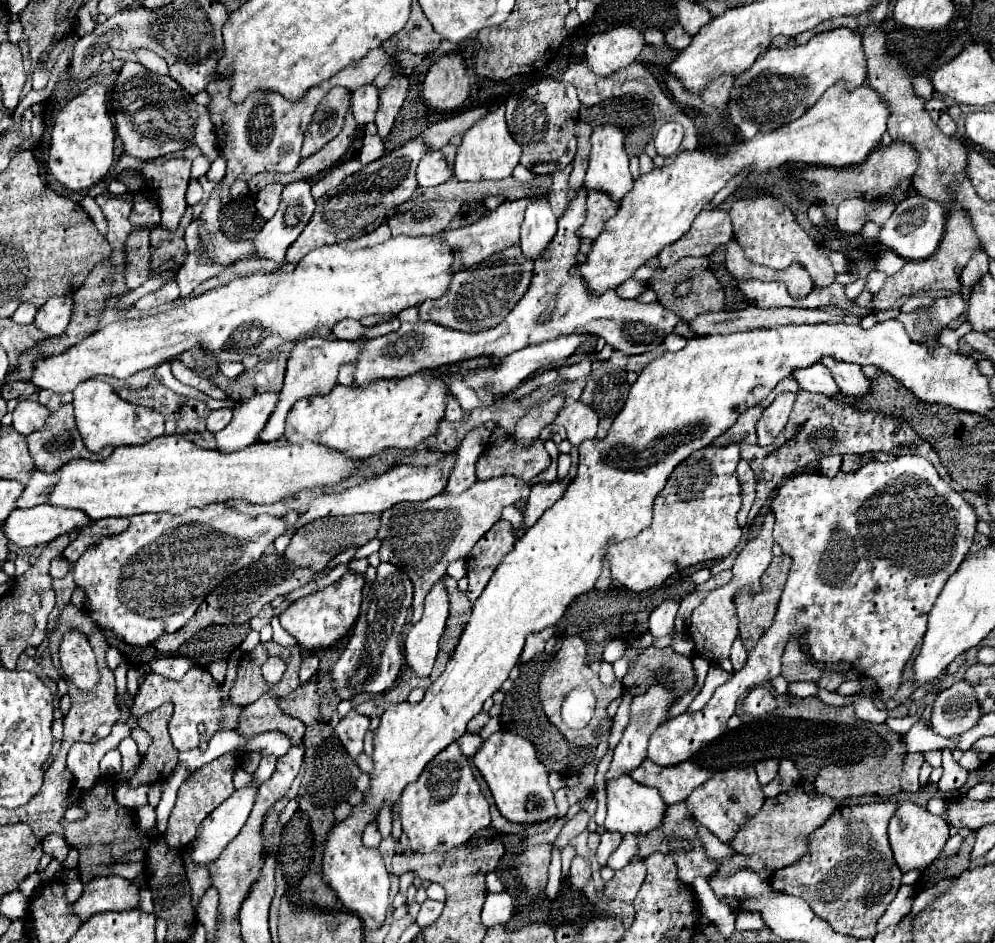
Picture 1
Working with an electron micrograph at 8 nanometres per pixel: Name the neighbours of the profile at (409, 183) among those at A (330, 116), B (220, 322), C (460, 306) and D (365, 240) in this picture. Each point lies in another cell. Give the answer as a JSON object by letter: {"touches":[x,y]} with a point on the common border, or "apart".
{"A":"apart","B":{"touches":[319,247]},"C":"apart","D":{"touches":[356,236]}}

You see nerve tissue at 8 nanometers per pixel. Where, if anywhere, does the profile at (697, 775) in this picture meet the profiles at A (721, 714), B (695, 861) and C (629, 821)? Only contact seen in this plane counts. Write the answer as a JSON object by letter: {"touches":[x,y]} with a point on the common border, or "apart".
{"A":{"touches":[665,766]},"B":{"touches":[675,803]},"C":{"touches":[649,786]}}

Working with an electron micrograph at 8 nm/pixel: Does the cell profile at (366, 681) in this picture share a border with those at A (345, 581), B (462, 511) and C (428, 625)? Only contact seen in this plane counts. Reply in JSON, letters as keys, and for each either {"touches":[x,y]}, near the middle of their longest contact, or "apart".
{"A":{"touches":[359,605]},"B":{"touches":[412,586]},"C":{"touches":[401,649]}}

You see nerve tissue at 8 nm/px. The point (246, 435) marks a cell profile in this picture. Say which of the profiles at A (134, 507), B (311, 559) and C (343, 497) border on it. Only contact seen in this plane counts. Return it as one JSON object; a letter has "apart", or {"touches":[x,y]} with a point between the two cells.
{"A":{"touches":[236,450]},"B":"apart","C":"apart"}

